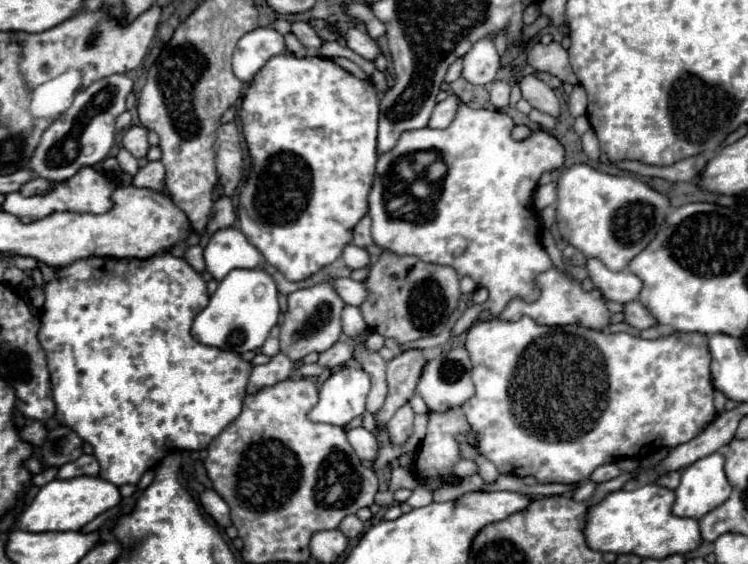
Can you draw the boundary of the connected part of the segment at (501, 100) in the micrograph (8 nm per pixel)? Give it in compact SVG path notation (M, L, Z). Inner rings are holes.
M494 81L490 89L490 103L494 107L508 107L508 99L510 99L510 83Z

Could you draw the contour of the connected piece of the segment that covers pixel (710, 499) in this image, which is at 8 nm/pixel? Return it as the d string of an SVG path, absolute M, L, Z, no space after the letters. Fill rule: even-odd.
M718 453L706 455L704 459L698 459L696 463L688 465L688 469L682 471L682 481L678 485L676 493L676 501L672 505L672 513L678 517L692 517L692 519L700 519L704 517L708 511L716 509L720 503L724 503L730 495L732 487L724 475L724 457Z

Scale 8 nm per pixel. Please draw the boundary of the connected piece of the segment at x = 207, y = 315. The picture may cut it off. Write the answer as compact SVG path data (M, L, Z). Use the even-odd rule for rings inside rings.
M234 269L218 283L218 287L222 287L216 291L218 295L212 295L206 309L196 315L192 323L192 337L202 345L234 353L246 353L262 347L280 315L274 279L262 269ZM220 293L230 293L230 297Z

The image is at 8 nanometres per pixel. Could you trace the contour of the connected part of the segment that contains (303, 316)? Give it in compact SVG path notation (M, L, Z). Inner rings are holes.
M324 281L310 289L300 289L288 295L288 309L284 313L284 323L280 331L280 351L290 359L302 359L308 353L322 353L332 347L342 333L340 327L340 311L344 309L344 301L336 295L332 281Z

